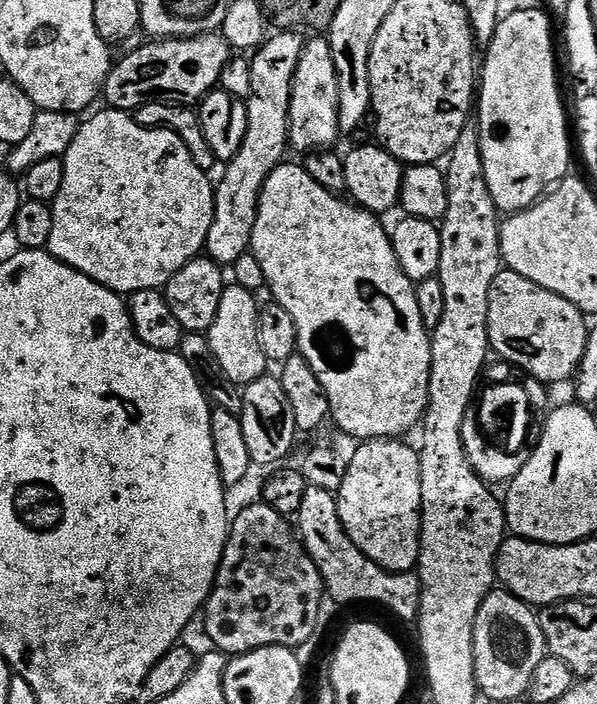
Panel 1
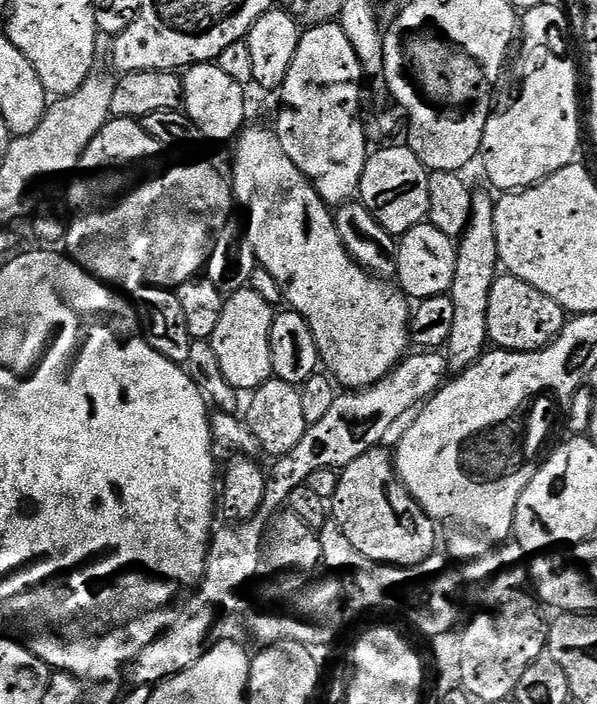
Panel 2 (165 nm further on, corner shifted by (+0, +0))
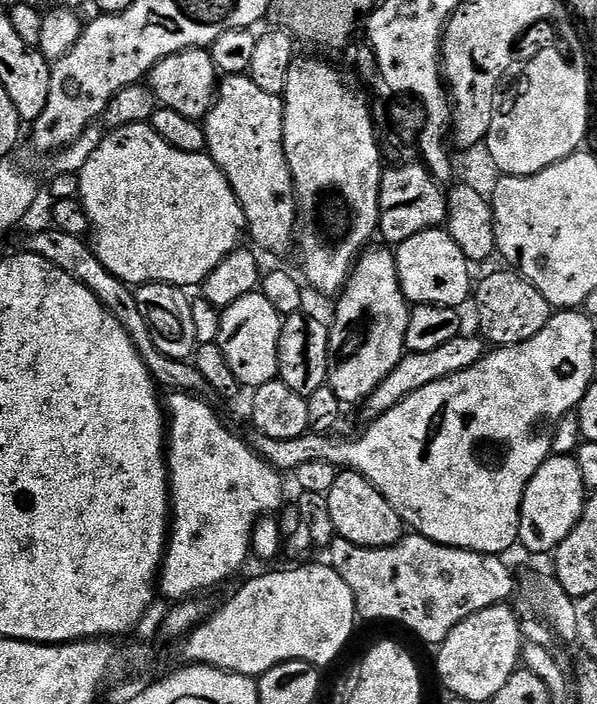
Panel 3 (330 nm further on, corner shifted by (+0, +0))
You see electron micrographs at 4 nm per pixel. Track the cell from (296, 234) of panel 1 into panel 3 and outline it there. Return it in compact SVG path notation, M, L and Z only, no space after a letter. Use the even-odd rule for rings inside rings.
M251 75L224 76L218 84L218 95L202 121L207 155L224 171L244 211L247 235L257 249L284 252L293 247L296 231L296 193L292 191L292 175L284 157L284 102L271 96L253 82Z

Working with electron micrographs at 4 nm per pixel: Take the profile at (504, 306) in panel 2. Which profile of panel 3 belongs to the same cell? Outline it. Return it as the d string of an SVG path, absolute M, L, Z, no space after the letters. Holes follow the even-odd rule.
M504 271L508 272L490 273L481 284L479 281L474 288L476 316L480 319L480 329L478 329L478 332L492 346L507 346L509 344L526 342L530 338L534 338L534 334L538 334L538 330L542 330L542 326L546 326L546 322L554 315L552 305L546 302L546 298L542 298L540 291L530 281L524 279L523 276L517 274L515 271Z

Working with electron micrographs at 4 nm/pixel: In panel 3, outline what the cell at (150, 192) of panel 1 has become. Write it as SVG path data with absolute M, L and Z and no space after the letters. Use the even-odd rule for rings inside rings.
M151 123L127 124L124 128L111 129L101 139L100 145L94 150L94 154L90 154L86 166L80 168L78 175L80 177L78 199L80 201L80 207L84 209L84 216L88 220L88 232L90 233L90 237L92 236L92 240L90 239L92 253L96 255L98 262L114 278L122 281L123 284L129 286L139 286L142 284L175 284L177 288L188 290L191 289L191 284L196 284L196 286L203 285L207 276L230 253L237 251L241 247L240 235L243 237L246 232L244 211L238 202L238 198L234 194L234 190L230 186L230 182L224 177L224 171L213 162L211 156L204 152L174 150L174 146L170 146L165 140L158 138L158 134L152 129Z

